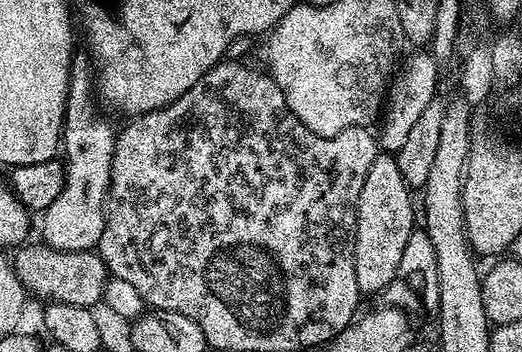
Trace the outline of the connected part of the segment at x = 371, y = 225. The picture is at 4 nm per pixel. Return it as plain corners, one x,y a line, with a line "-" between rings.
376,156
373,166
369,166
369,174
365,174
365,186
361,186
355,219
355,269
360,293
383,294
393,282
393,274
397,274
397,266
401,266
405,242
409,242
417,228
411,195
412,189
403,180
395,156

